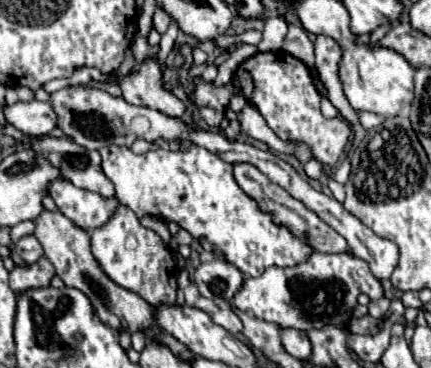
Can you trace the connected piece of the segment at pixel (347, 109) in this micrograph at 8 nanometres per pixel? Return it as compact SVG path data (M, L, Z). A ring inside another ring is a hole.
M317 36L317 40L315 40L315 68L319 72L319 78L321 78L323 86L327 88L327 98L339 110L341 118L345 118L353 128L351 150L347 154L351 158L353 150L361 144L361 138L365 138L365 128L361 126L357 112L349 106L349 102L347 102L347 98L341 90L341 80L339 80L339 74L337 74L341 58L343 58L343 50L333 38Z

